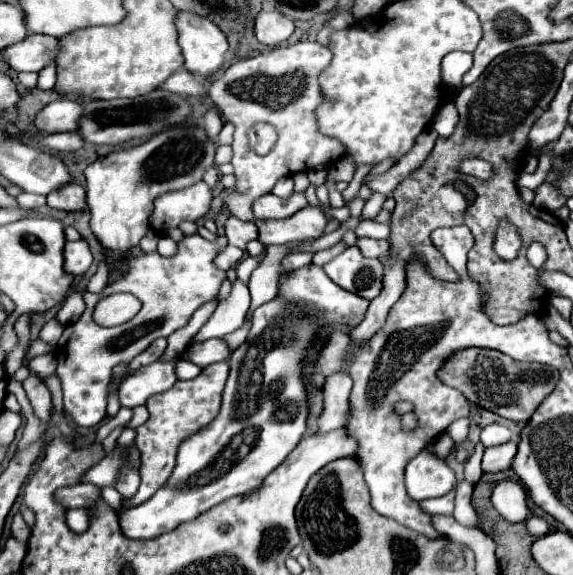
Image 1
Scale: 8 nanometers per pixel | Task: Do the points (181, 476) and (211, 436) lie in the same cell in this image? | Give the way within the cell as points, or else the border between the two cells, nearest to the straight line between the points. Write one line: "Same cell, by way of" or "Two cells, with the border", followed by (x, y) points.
Same cell, by way of (192, 453)

